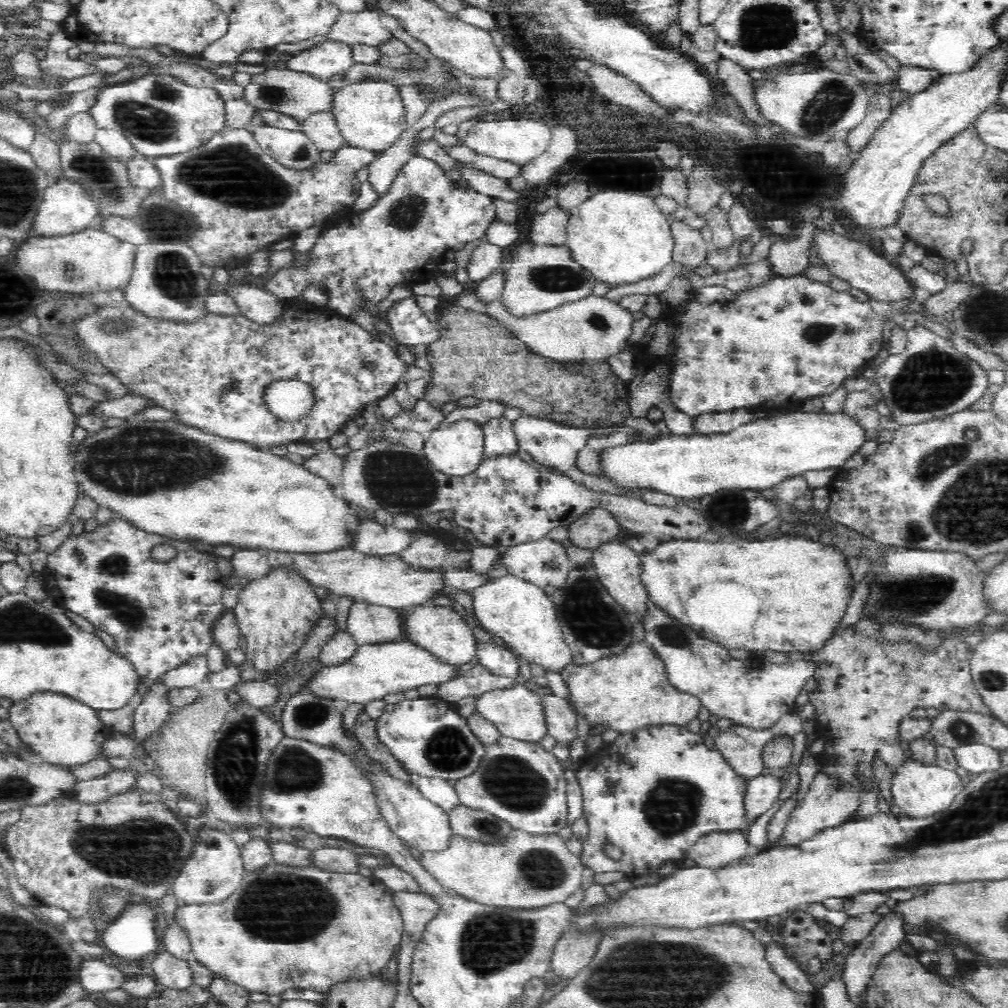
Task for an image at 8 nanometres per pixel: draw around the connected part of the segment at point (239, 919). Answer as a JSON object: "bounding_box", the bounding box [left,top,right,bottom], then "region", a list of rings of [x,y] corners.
{"bounding_box":[178,860,403,995],"region":[[[274,860],[268,862],[268,866],[262,866],[246,872],[239,887],[227,900],[217,904],[190,904],[184,905],[182,912],[178,914],[178,921],[188,931],[191,952],[204,966],[207,966],[216,977],[223,978],[232,984],[242,986],[249,992],[263,992],[264,994],[281,995],[286,991],[320,991],[328,994],[330,991],[344,983],[366,982],[372,979],[380,979],[380,972],[388,966],[388,962],[394,956],[396,946],[400,944],[403,934],[403,921],[399,911],[393,904],[393,892],[381,881],[364,873],[339,873],[332,872],[320,867],[295,867],[278,863]]]}

